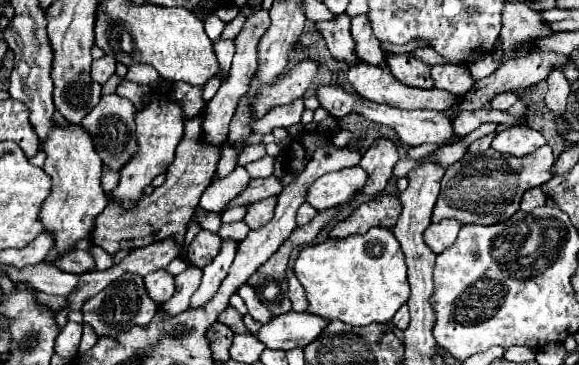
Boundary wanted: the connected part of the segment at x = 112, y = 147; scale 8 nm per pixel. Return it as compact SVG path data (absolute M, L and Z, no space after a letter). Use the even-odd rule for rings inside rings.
M117 93L111 95L101 95L99 105L81 121L81 125L91 133L93 143L97 153L103 159L103 165L119 171L121 165L125 165L125 161L129 159L129 155L133 155L133 151L137 151L137 143L135 143L135 113L137 109L133 107L133 103Z

